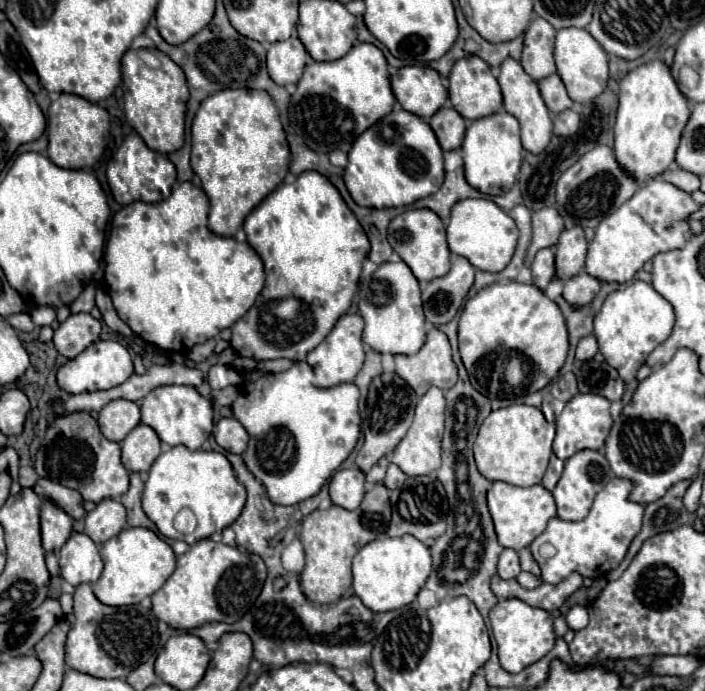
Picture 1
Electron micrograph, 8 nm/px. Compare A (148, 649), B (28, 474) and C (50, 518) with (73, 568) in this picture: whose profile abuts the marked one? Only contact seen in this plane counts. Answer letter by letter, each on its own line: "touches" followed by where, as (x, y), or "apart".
A: touches (82, 583)
B: apart
C: touches (65, 542)

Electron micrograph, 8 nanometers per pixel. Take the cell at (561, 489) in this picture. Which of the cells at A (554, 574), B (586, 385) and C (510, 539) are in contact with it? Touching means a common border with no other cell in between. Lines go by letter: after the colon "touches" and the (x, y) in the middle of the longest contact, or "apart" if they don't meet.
A: touches (590, 507)
B: apart
C: touches (554, 502)

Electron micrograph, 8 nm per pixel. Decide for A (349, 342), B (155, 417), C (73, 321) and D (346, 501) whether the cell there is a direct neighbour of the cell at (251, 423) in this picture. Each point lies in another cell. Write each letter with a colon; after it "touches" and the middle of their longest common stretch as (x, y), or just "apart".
A: touches (322, 387)
B: apart
C: apart
D: touches (335, 471)

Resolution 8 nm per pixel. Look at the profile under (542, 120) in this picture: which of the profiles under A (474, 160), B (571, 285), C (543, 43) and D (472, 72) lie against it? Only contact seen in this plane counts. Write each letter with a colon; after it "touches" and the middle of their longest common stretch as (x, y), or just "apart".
A: touches (518, 126)
B: apart
C: touches (526, 72)
D: touches (500, 90)

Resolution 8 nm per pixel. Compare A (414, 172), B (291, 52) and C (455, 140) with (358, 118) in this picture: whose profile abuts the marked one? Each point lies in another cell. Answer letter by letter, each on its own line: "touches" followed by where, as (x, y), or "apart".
A: touches (370, 127)
B: touches (302, 72)
C: apart

